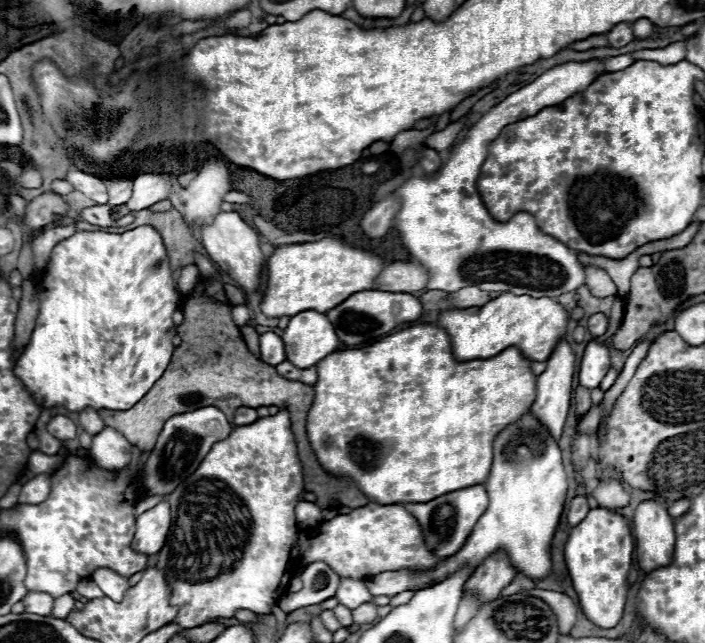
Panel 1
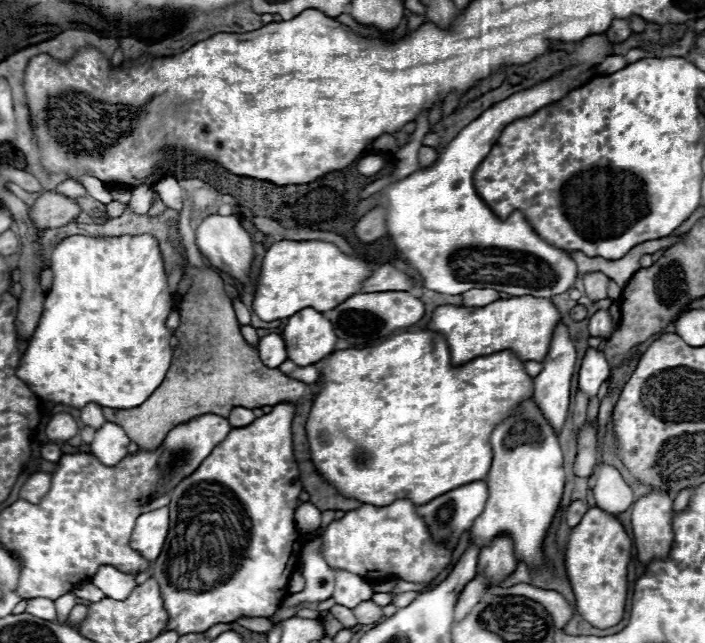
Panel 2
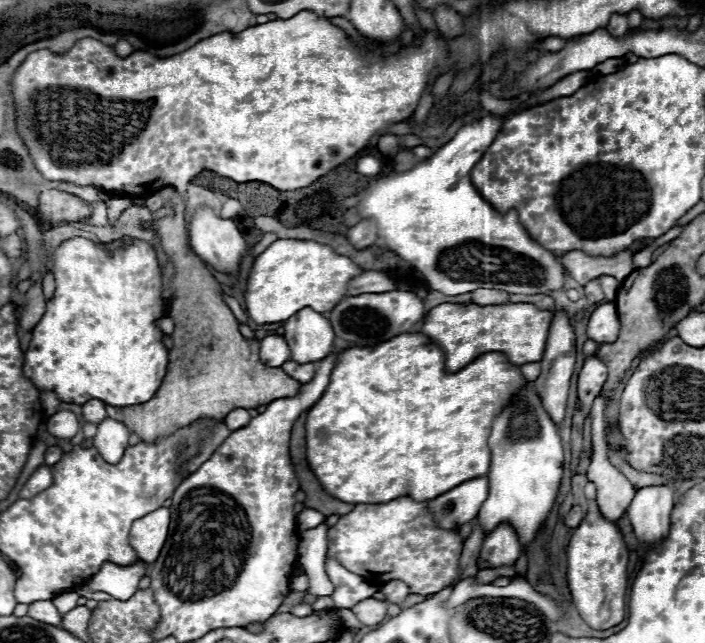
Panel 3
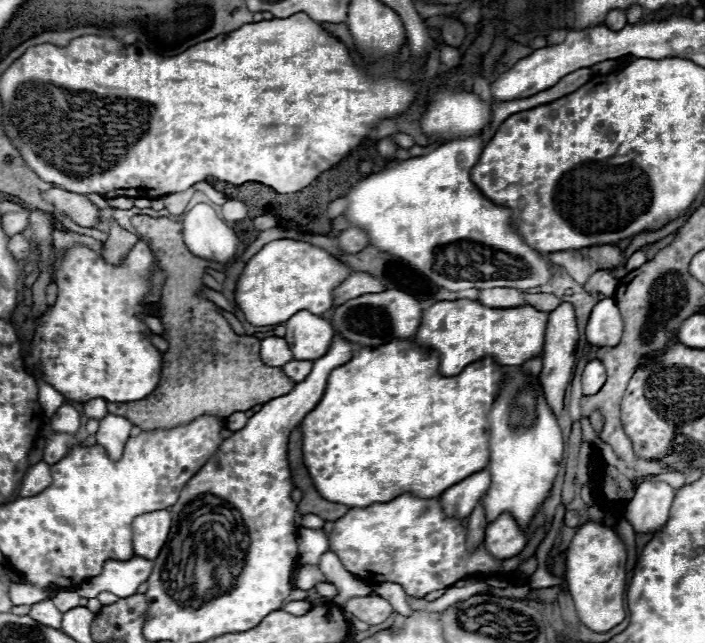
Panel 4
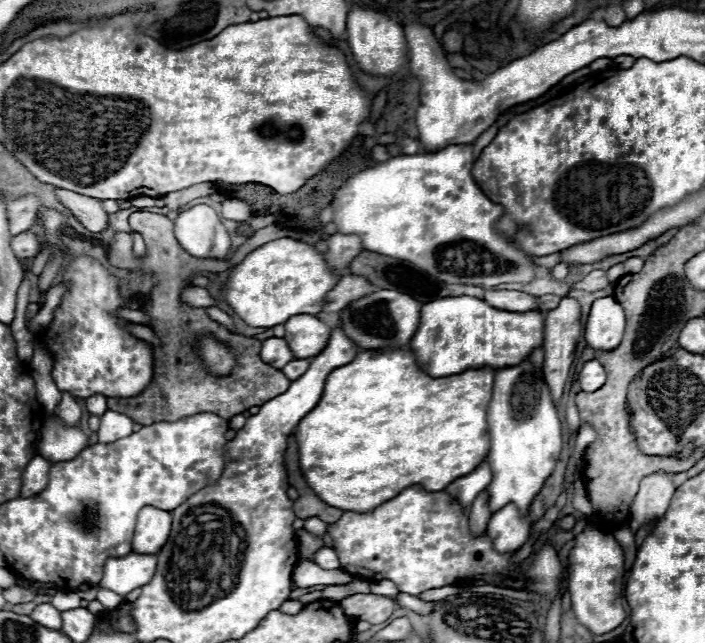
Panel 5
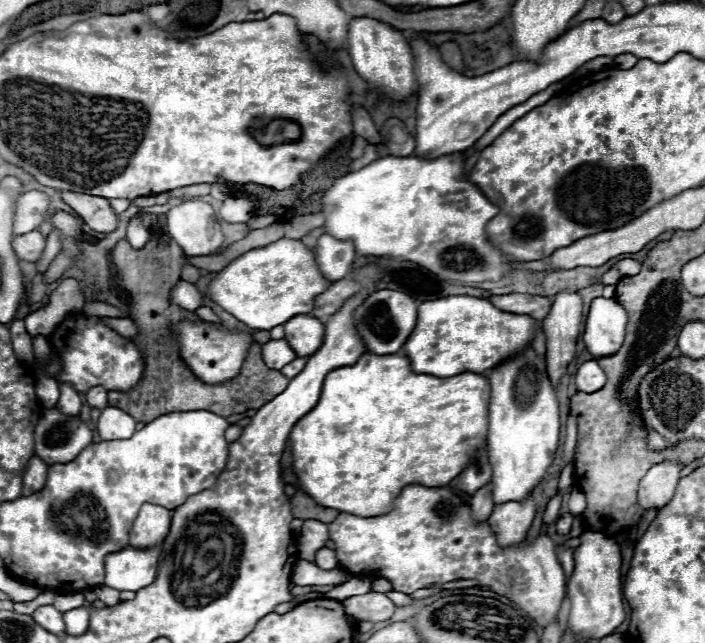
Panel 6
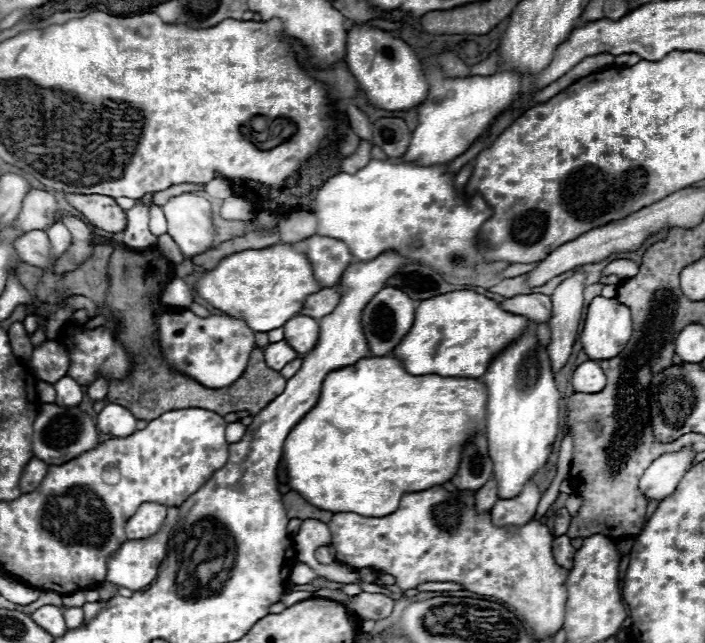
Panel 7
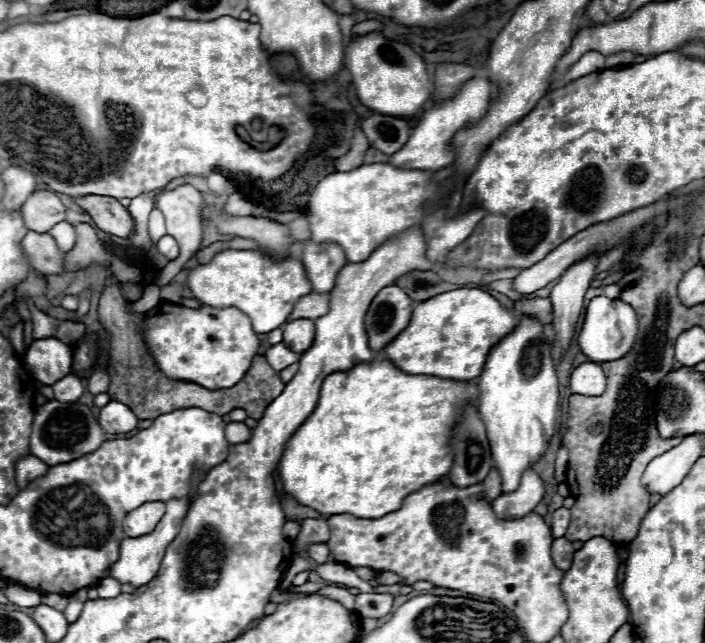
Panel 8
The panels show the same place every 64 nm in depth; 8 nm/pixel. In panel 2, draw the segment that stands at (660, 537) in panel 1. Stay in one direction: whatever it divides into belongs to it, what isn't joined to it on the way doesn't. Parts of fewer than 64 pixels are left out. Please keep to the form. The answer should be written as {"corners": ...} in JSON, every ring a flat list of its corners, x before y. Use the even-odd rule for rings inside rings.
{"corners":[[652,492,634,502,632,528,638,560,648,566,652,560,664,560,672,548,672,498,664,492]]}

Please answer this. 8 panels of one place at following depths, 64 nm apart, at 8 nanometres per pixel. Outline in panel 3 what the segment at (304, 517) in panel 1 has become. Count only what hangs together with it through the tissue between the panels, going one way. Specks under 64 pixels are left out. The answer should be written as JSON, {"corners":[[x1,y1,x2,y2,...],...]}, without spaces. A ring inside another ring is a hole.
{"corners":[[304,508,304,510,296,516,296,520,298,520,298,530,304,532,304,530,312,530,312,528,316,528,318,524,322,524,322,522,324,522,324,514,320,514,320,512,314,510,314,508]]}

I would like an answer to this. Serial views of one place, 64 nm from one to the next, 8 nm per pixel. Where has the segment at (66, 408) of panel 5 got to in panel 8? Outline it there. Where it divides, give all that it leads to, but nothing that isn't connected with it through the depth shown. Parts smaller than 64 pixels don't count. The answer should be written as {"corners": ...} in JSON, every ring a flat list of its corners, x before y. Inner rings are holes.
{"corners":[[74,374,60,378,56,384,52,384,52,388,54,388,54,400,58,402,76,402,84,392,82,380]]}

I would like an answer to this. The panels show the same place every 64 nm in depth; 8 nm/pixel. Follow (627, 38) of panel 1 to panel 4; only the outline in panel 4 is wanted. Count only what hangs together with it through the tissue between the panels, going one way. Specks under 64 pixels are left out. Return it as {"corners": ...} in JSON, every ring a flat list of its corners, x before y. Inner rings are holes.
{"corners":[[612,10,612,12,608,12,604,24,606,24,610,30,614,30,614,32,622,30,622,28,628,24,628,22,626,22,626,14,624,14,624,10]]}

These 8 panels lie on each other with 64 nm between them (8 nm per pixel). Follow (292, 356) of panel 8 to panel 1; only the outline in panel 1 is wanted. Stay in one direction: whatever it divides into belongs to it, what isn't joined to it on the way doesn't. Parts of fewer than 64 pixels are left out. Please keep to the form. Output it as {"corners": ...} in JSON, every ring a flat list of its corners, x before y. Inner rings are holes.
{"corners":[[266,332,266,334,260,336,260,352,262,352,264,362,268,362,270,366,276,366,276,364,280,364,280,362,286,360,284,342,274,332]]}

